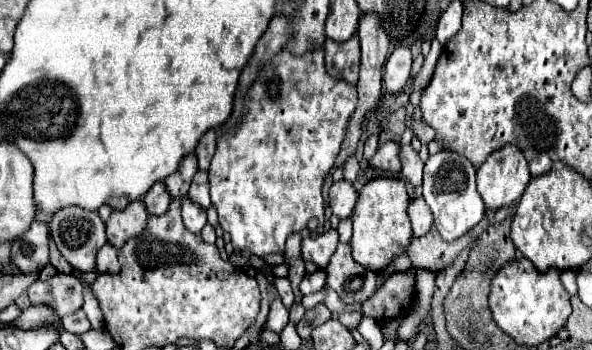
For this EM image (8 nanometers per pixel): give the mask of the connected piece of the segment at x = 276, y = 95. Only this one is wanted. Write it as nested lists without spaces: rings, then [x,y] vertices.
[[[284,48],[264,66],[248,92],[242,124],[234,132],[228,132],[226,126],[222,126],[222,136],[218,138],[216,154],[208,170],[210,198],[218,210],[220,226],[230,234],[232,246],[238,252],[260,258],[272,252],[284,252],[286,238],[306,230],[312,218],[316,218],[318,224],[324,224],[322,184],[340,152],[356,100],[356,86],[328,74],[322,48],[302,56],[290,56]]]

